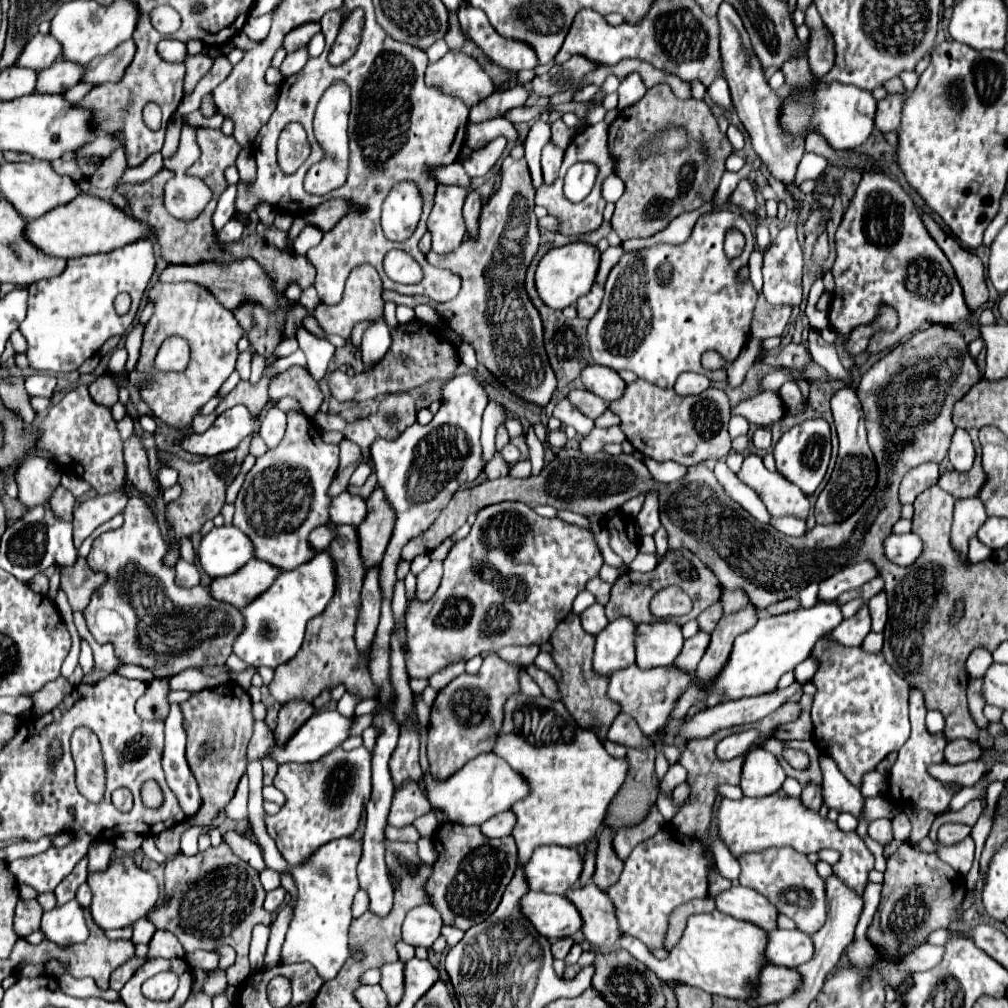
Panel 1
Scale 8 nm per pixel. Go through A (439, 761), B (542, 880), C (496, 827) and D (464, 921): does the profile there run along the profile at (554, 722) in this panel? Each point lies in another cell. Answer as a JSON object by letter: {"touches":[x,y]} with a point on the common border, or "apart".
{"A":{"touches":[502,719]},"B":{"touches":[546,844]},"C":{"touches":[515,821]},"D":{"touches":[517,850]}}

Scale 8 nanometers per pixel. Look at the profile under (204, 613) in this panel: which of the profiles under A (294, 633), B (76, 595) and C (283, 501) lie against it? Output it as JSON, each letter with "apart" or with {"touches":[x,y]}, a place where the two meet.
{"A":{"touches":[240,631]},"B":{"touches":[99,586]},"C":"apart"}

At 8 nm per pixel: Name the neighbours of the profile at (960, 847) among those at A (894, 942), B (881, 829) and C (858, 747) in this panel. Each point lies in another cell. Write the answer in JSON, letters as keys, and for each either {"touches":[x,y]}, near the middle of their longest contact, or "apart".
{"A":{"touches":[940,859]},"B":"apart","C":"apart"}

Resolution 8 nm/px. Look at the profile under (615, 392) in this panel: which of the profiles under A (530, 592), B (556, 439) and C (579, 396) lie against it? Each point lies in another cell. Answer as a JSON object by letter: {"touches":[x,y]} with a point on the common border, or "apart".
{"A":"apart","B":"apart","C":{"touches":[595,394]}}

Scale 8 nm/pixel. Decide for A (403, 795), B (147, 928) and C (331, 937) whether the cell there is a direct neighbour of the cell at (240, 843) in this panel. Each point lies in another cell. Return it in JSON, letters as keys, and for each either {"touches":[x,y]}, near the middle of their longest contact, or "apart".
{"A":"apart","B":"apart","C":{"touches":[260,849]}}

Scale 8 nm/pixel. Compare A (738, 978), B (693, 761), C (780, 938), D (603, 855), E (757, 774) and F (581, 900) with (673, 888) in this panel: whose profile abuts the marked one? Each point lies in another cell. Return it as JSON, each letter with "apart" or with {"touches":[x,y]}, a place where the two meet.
{"A":{"touches":[636,938]},"B":{"touches":[682,833]},"C":"apart","D":{"touches":[618,877]},"E":"apart","F":{"touches":[614,911]}}

